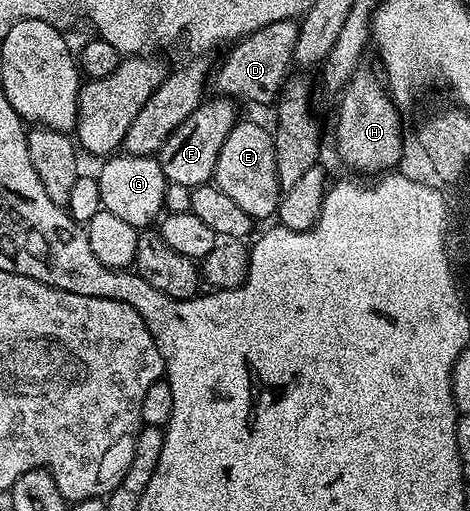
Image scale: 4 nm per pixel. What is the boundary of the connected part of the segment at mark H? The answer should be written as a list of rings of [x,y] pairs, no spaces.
[[[366,68],[356,71],[339,95],[340,111],[336,114],[336,150],[349,166],[349,171],[364,176],[379,176],[391,171],[404,154],[404,130],[400,127],[400,114],[385,83],[380,82]]]

